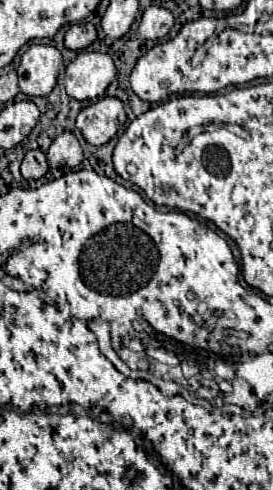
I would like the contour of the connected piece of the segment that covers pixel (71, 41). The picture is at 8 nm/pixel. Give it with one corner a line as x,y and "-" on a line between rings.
91,23
71,25
67,29
67,33
65,33
65,47
81,51
81,49
89,47
95,39
97,39
97,31
95,31
95,27

